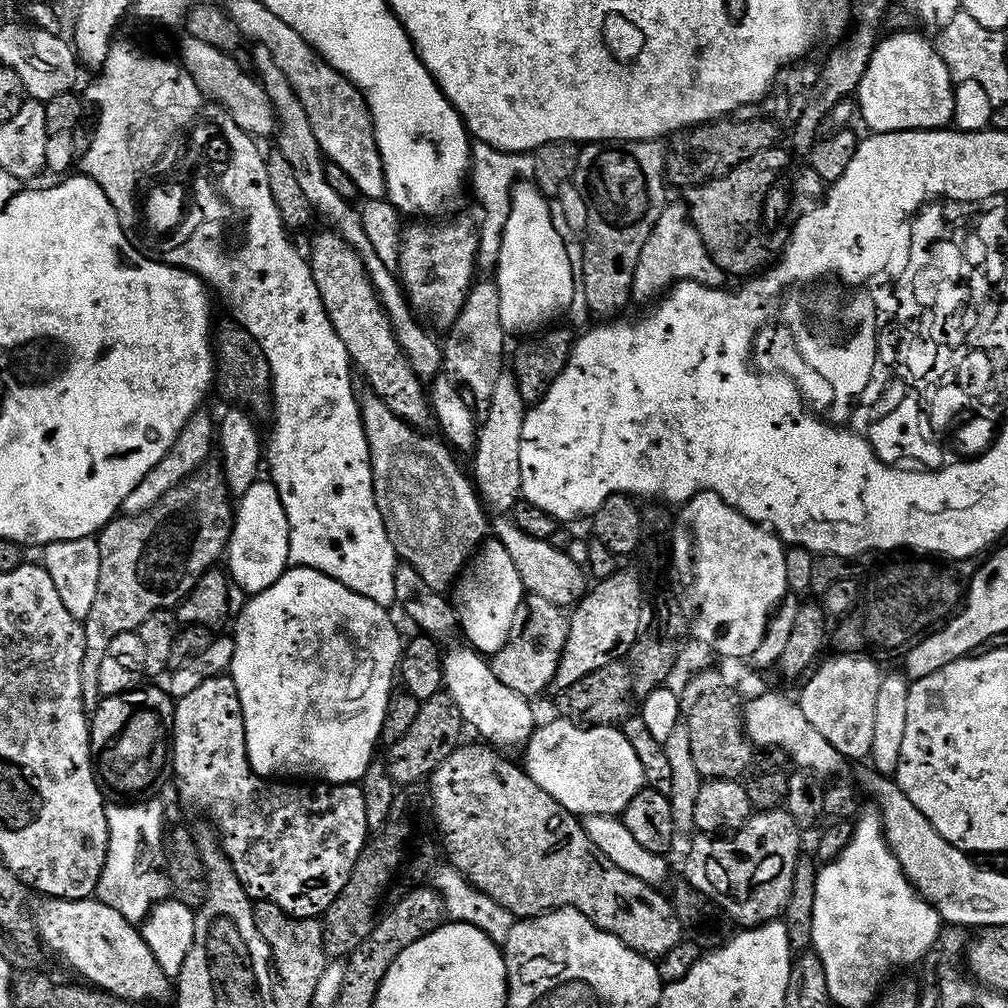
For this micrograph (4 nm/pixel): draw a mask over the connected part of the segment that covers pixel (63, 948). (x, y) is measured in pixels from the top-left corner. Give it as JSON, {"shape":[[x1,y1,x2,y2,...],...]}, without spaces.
{"shape":[[49,899,48,904,38,912,38,935,43,947,48,948,56,956,61,956,80,977,89,985,95,986,101,992,108,992,111,996,117,996,123,1000,164,1000,168,995,173,995,173,981,164,973,162,966,154,958,150,946,144,941,141,929,131,924,118,910,106,906,103,899,91,900,54,900]]}

